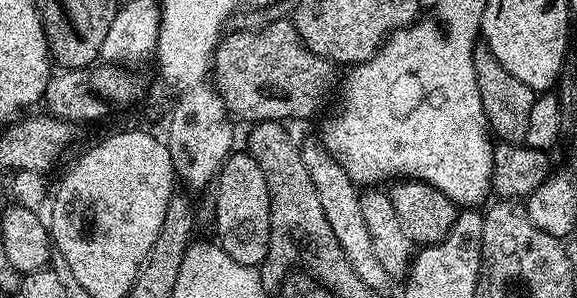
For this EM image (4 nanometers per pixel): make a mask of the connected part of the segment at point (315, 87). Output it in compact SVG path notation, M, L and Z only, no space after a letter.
M290 19L278 20L266 24L263 28L249 28L246 32L228 32L220 39L213 57L213 83L219 97L225 102L228 113L232 117L240 116L243 120L258 122L261 120L290 121L290 116L299 120L307 120L314 112L323 108L331 87L336 87L336 69L331 61L310 52L297 34L294 23Z

